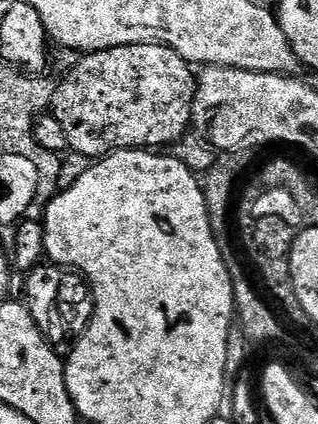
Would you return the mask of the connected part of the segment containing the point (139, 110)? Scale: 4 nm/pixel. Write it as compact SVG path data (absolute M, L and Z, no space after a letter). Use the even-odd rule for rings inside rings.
M131 44L130 46L118 46L117 48L107 48L101 52L90 52L79 57L80 60L67 73L68 84L64 88L60 87L58 83L56 87L60 89L60 96L52 92L56 97L56 111L60 112L60 124L62 130L65 132L65 137L68 140L68 148L74 153L76 149L80 148L75 155L82 158L86 152L100 152L104 157L121 148L139 148L141 150L160 150L163 144L172 144L180 135L183 134L184 128L186 132L186 120L180 117L180 112L176 107L180 104L180 92L176 89L176 80L172 77L172 68L168 65L170 56L165 49L161 48L159 44Z

